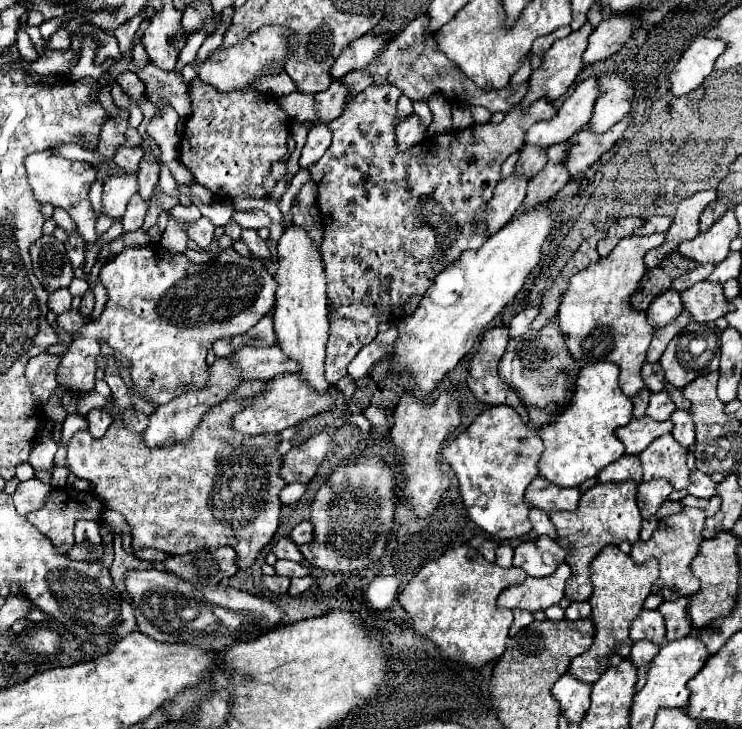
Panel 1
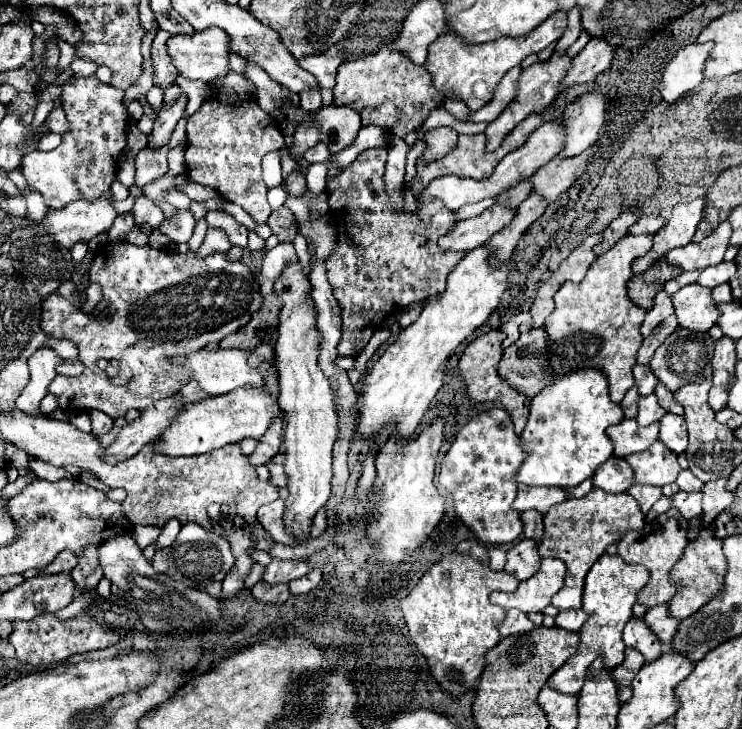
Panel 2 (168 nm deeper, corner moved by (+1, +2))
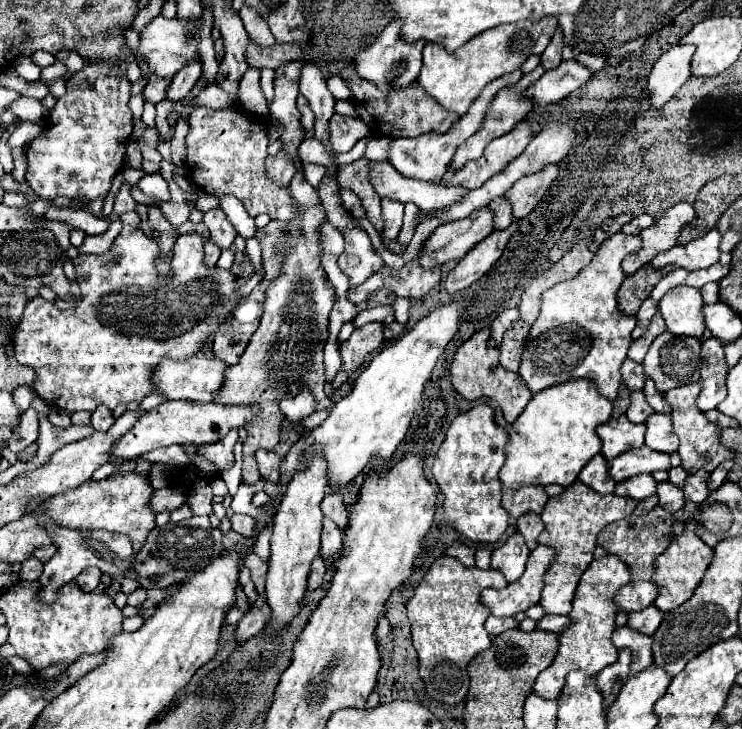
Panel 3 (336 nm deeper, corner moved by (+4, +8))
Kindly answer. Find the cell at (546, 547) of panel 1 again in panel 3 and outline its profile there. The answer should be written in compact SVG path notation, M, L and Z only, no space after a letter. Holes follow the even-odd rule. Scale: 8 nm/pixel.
M515 533L507 539L507 543L491 553L491 567L501 571L505 579L511 583L523 575L525 563L529 557L529 549L521 533Z

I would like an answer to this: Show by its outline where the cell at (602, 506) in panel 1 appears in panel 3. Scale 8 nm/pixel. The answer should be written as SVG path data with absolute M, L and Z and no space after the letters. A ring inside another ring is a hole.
M575 481L561 495L551 497L541 513L545 523L545 531L539 535L541 545L549 545L555 549L555 557L545 573L545 583L541 591L541 607L551 615L567 615L571 611L571 601L575 595L575 587L581 579L581 573L593 561L593 549L597 545L597 533L619 519L625 519L633 513L637 501L619 495L601 495L591 487Z

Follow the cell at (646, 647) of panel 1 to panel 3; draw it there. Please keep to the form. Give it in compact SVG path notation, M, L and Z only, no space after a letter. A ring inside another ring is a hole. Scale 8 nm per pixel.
M619 651L619 659L617 659L613 665L605 667L605 669L595 677L597 687L599 687L601 695L603 695L605 707L609 707L609 705L617 699L621 687L623 687L625 681L629 679L629 665L631 665L631 653L629 653L629 651Z

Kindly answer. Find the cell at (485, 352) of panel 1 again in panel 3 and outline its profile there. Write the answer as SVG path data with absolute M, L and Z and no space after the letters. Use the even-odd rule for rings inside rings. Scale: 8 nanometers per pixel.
M481 329L479 333L475 333L471 339L467 339L457 349L457 353L453 357L453 363L451 363L451 385L467 401L481 399L481 397L489 397L489 399L497 401L501 405L501 409L503 409L505 421L513 423L521 415L525 405L531 401L533 393L523 383L519 373L505 371L501 367L501 363L499 363L499 349L487 347L487 341L489 341L489 329Z

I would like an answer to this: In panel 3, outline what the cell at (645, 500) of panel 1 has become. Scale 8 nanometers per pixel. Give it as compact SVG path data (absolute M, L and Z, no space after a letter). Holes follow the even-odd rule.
M643 473L643 475L637 475L633 479L625 479L625 481L617 483L615 493L623 495L623 497L631 497L635 501L641 501L641 499L655 493L655 485L657 485L655 479L649 473Z

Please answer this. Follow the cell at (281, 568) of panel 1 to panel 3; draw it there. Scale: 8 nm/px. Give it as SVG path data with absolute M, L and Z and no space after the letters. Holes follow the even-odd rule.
M249 553L245 557L245 565L251 571L251 581L255 583L255 589L259 595L263 595L265 589L265 577L267 577L267 563L263 563L255 553Z

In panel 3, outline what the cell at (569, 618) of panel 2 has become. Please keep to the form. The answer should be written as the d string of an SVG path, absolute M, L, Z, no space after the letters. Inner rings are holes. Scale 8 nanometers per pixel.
M545 615L543 619L539 619L537 629L541 631L551 631L551 633L563 633L569 627L569 617L567 615Z

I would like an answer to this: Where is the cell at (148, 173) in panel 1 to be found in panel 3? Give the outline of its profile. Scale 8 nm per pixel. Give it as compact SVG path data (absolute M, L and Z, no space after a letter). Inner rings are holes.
M197 59L197 63L189 63L189 67L181 69L175 77L173 83L169 87L169 101L181 101L185 99L185 95L189 95L189 91L195 87L197 79L201 75L201 59Z

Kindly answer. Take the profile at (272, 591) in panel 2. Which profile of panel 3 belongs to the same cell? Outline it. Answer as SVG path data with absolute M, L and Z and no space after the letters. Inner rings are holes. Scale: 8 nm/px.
M259 595L259 599L255 601L255 605L251 607L251 611L249 611L247 615L243 615L243 619L239 621L237 631L235 631L237 643L245 643L245 641L249 641L251 637L255 637L257 633L263 631L267 619L269 619L269 615L271 615L269 607L265 607L265 605L267 605L267 603L265 603L265 597Z

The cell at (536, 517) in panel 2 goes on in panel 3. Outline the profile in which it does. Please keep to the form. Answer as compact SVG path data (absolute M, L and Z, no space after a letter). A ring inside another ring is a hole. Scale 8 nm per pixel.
M529 513L529 515L525 515L525 517L521 517L521 519L517 521L517 529L521 531L521 535L525 535L527 547L533 551L533 549L539 545L539 543L537 543L537 537L539 537L539 533L545 529L545 525L543 525L543 521L541 521L539 515Z

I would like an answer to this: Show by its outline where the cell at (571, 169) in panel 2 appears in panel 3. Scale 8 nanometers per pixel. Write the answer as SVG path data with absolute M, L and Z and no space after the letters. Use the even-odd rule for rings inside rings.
M549 165L539 173L525 175L519 181L515 181L515 185L505 193L505 199L511 201L513 217L523 219L525 215L529 215L557 175L559 175L559 165Z

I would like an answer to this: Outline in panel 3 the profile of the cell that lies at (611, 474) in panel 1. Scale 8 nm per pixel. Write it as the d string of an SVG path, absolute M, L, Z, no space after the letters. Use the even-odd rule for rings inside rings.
M595 455L579 473L579 481L595 489L597 493L613 493L615 481L607 475L607 461L603 455Z

